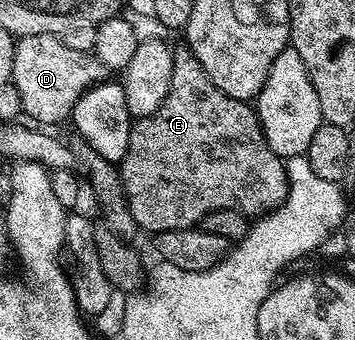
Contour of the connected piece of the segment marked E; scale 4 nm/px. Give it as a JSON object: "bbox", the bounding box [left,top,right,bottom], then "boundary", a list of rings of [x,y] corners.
{"bbox":[119,47,289,235],"boundary":[[[181,47],[173,54],[173,74],[171,75],[171,87],[167,91],[167,99],[159,108],[146,117],[138,117],[132,122],[129,130],[129,142],[127,143],[127,155],[119,162],[119,170],[122,179],[122,187],[125,189],[126,202],[129,204],[131,215],[134,216],[135,223],[142,229],[150,229],[153,235],[167,231],[170,227],[193,227],[204,222],[205,214],[213,209],[238,209],[246,215],[264,215],[272,209],[278,209],[289,193],[289,176],[285,170],[286,162],[267,143],[267,139],[261,130],[261,124],[257,118],[257,110],[248,101],[231,99],[231,95],[223,95],[215,83],[203,71],[199,59],[195,59],[188,47]]]}

